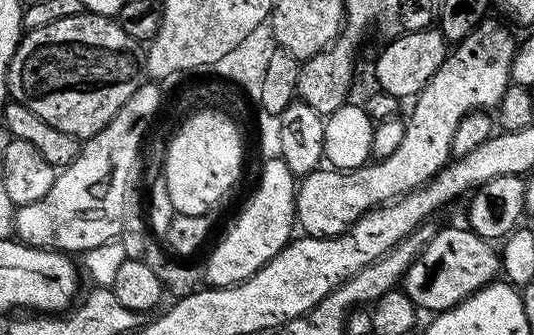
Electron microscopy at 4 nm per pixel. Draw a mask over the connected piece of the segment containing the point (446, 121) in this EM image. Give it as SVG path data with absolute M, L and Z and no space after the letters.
M497 20L499 21L481 21L471 35L456 42L446 52L443 63L435 71L433 78L421 88L421 92L412 102L413 110L405 121L403 143L399 143L395 152L380 159L370 160L357 169L342 171L332 167L319 167L300 178L295 189L295 221L304 236L338 237L340 233L346 233L350 225L355 224L368 209L385 205L396 197L402 197L404 193L418 189L420 185L426 185L444 165L449 164L451 135L455 135L455 127L459 127L466 113L478 107L485 111L496 110L499 99L503 99L503 91L507 91L511 83L509 72L511 59L517 50L517 41L509 34L509 25L504 20Z

